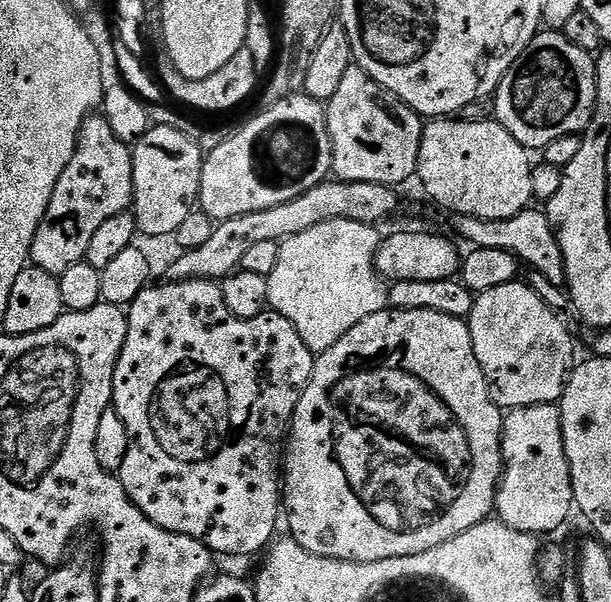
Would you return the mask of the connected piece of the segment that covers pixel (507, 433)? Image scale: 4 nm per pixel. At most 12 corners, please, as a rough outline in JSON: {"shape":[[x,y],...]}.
{"shape":[[558,404],[502,421],[496,516],[542,538],[575,511]]}

